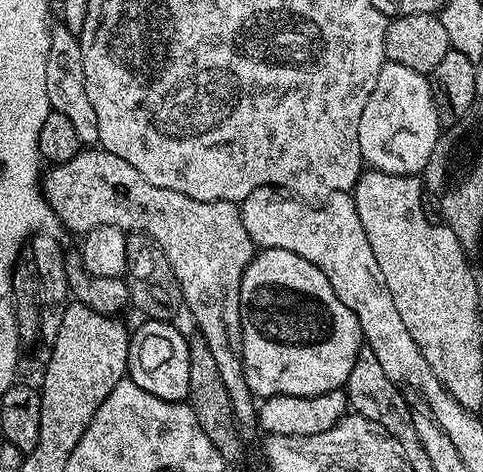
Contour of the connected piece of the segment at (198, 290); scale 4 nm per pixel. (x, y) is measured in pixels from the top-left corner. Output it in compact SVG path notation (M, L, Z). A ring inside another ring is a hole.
M84 148L74 156L74 160L66 160L60 166L49 165L42 174L42 189L53 215L57 219L60 217L61 224L78 236L85 236L100 226L117 226L122 231L144 234L151 238L164 253L166 260L170 260L170 268L174 268L174 276L178 276L178 288L184 297L183 305L186 310L188 306L192 313L192 318L196 321L195 329L206 340L218 372L222 375L222 384L230 395L238 432L241 438L251 440L258 434L258 399L250 392L250 384L246 384L246 372L242 364L240 285L258 248L252 243L250 232L246 232L246 224L242 224L239 205L234 202L194 200L190 196L182 196L182 192L158 188L158 184L150 184L150 180L146 180L146 176L142 176L138 168L126 164L122 156L114 156L114 152L103 148Z

